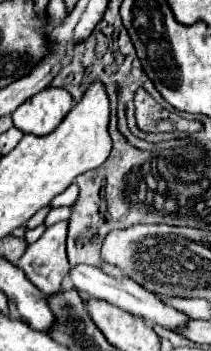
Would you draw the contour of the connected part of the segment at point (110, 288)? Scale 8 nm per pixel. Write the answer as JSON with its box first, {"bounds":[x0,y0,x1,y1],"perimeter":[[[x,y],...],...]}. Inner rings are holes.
{"bounds":[68,265,190,329],"perimeter":[[[74,265],[70,267],[68,271],[68,279],[74,283],[74,287],[78,291],[84,291],[88,293],[90,297],[96,297],[96,299],[104,299],[140,319],[144,319],[148,325],[160,325],[160,327],[166,327],[166,329],[182,329],[190,323],[190,317],[178,309],[174,309],[172,305],[166,305],[160,297],[156,297],[154,293],[142,289],[138,283],[130,281],[130,279],[118,279],[118,277],[112,277],[108,275],[106,271],[102,271],[100,267],[94,267],[94,265]]]}

